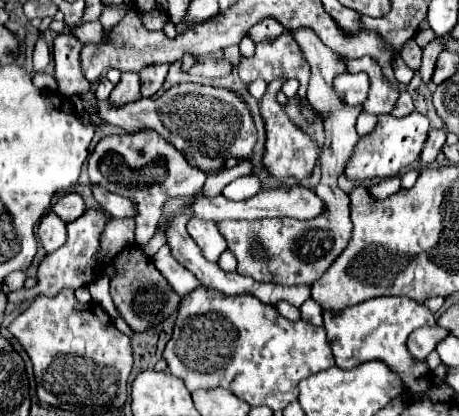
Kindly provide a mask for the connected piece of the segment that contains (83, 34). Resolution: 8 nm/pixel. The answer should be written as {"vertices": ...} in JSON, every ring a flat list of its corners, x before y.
{"vertices":[[91,21,91,23,85,23,85,25,81,25,79,29,75,27,75,29,69,29,79,41,81,41,81,45,87,45,87,43,99,43,99,41,105,41,107,37,105,37,105,31,103,31,103,25,99,23,99,21]]}

